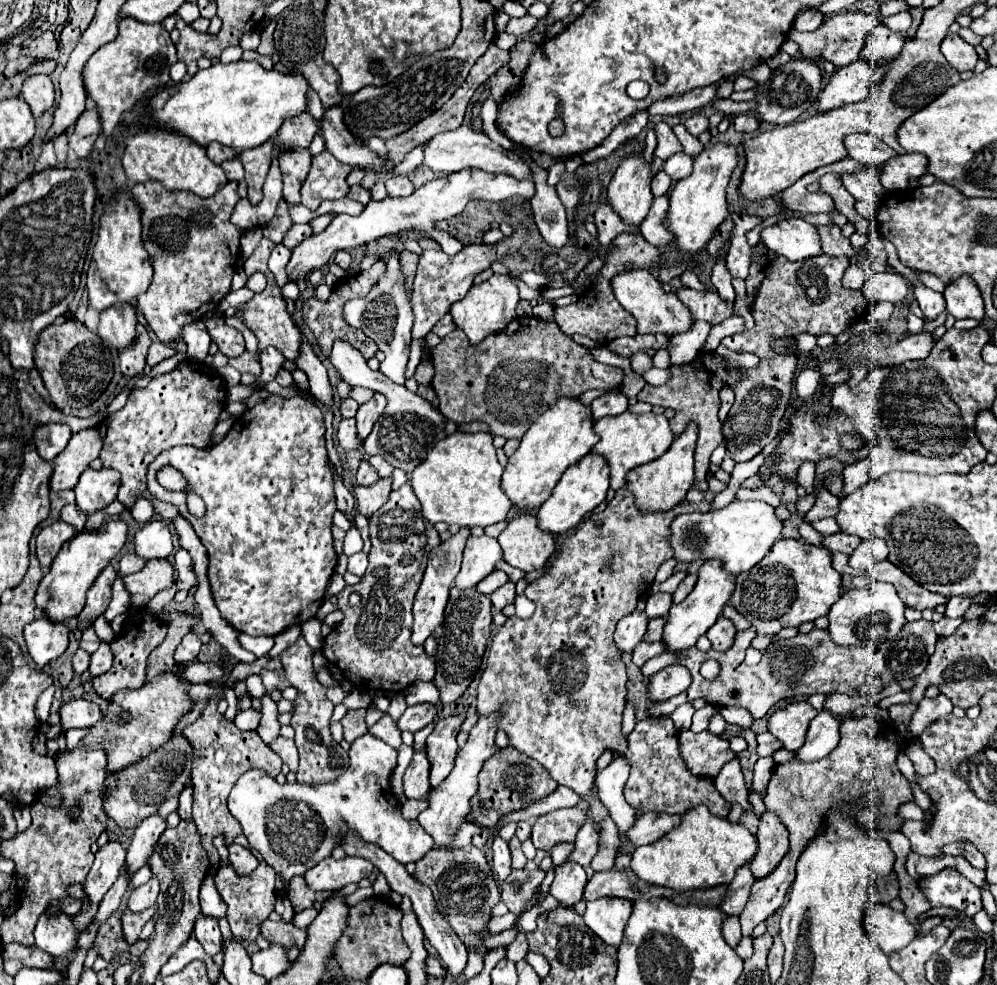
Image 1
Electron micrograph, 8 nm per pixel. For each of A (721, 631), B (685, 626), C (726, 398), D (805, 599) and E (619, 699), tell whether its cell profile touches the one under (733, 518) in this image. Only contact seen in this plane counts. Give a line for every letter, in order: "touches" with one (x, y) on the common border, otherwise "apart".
A: apart
B: touches (722, 564)
C: apart
D: touches (759, 560)
E: touches (674, 519)

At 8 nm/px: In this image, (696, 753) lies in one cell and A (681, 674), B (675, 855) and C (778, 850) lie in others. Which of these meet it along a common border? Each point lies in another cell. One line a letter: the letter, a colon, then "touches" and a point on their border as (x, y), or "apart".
A: apart
B: apart
C: apart

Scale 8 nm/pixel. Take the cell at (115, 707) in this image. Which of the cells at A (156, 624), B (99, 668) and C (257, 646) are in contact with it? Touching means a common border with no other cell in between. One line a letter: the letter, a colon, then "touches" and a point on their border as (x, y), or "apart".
A: touches (126, 688)
B: apart
C: apart

